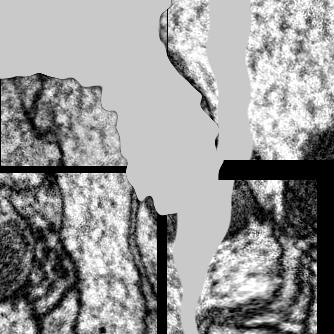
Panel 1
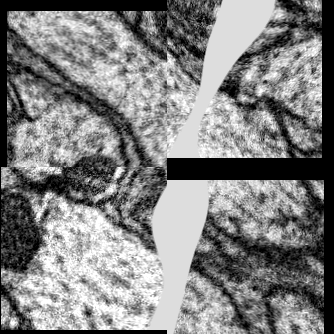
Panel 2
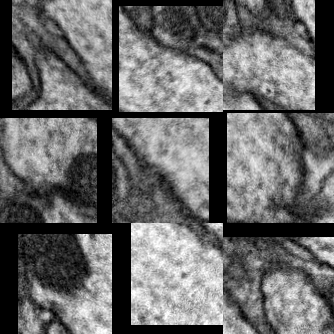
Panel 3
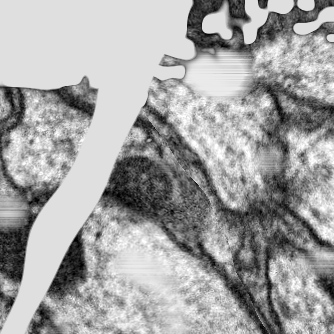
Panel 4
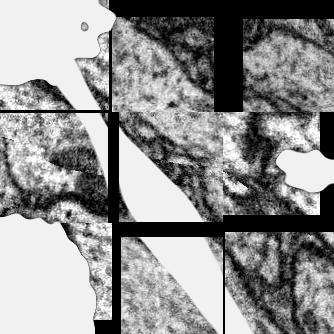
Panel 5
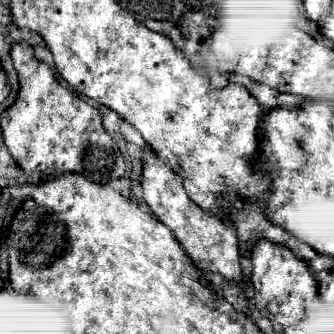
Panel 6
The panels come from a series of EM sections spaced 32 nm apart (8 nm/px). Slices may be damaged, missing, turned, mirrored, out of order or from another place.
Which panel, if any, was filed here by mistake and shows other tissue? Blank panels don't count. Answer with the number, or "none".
none

